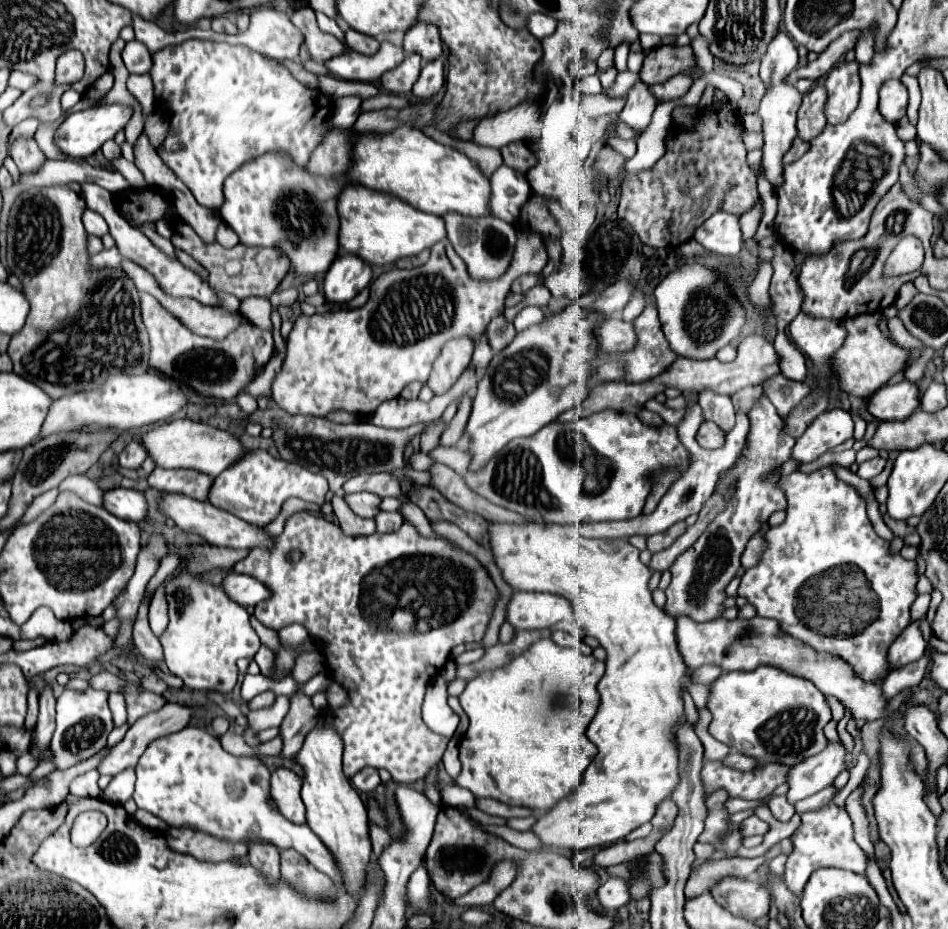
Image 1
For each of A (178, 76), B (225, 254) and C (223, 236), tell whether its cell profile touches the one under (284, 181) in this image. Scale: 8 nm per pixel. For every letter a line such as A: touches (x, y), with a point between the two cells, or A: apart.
A: touches (253, 159)
B: touches (269, 247)
C: touches (231, 228)

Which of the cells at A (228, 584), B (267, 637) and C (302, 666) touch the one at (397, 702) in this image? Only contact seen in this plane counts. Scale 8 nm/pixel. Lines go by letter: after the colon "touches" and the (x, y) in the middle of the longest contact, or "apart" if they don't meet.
A: touches (257, 580)
B: touches (263, 624)
C: touches (324, 659)

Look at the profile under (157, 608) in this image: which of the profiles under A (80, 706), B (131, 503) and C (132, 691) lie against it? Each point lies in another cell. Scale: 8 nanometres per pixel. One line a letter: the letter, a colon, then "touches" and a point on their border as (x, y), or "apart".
A: apart
B: apart
C: apart

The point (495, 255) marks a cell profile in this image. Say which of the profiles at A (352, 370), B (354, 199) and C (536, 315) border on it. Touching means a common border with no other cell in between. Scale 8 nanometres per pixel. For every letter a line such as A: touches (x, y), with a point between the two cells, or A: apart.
A: touches (466, 264)
B: touches (444, 226)
C: apart

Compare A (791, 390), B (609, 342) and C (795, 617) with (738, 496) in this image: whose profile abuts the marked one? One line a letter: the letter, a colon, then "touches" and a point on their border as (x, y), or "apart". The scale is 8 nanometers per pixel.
A: touches (773, 406)
B: apart
C: touches (783, 491)

